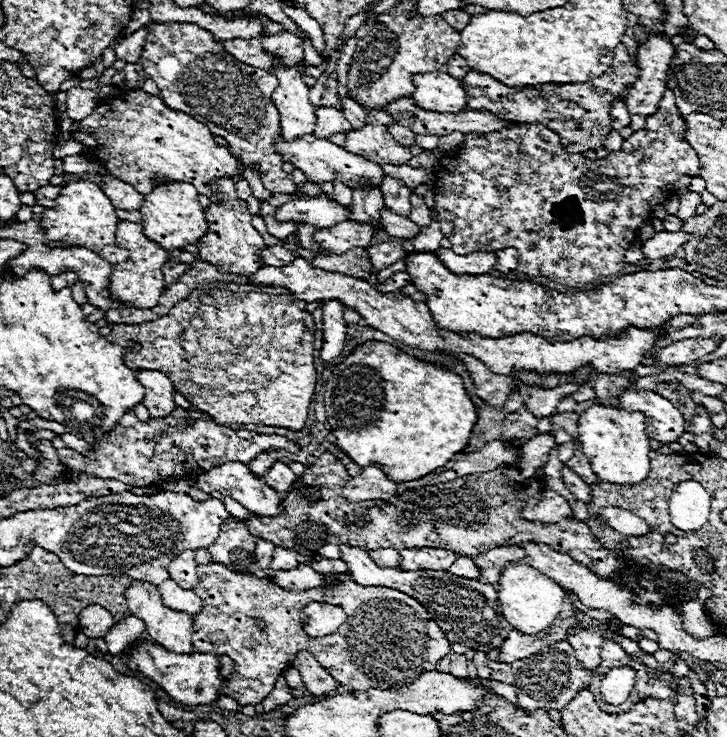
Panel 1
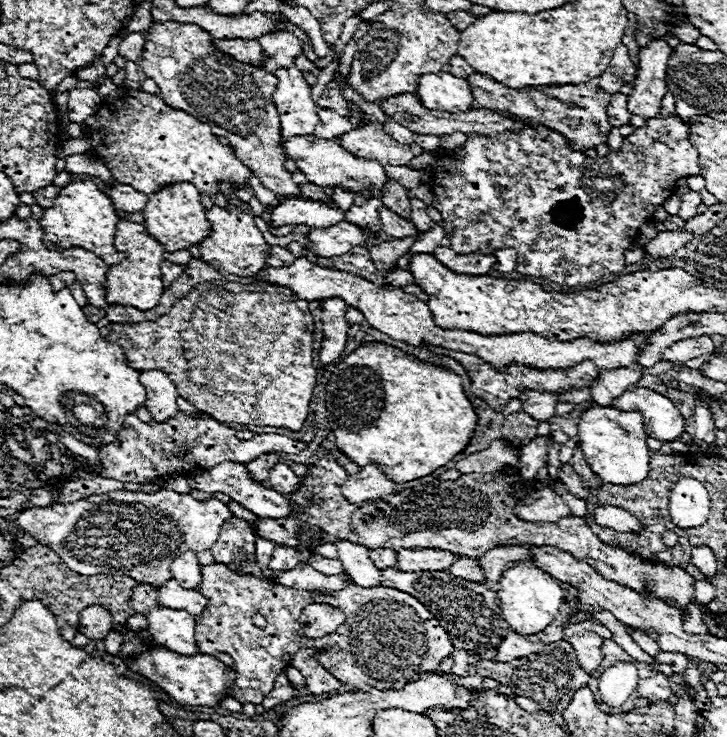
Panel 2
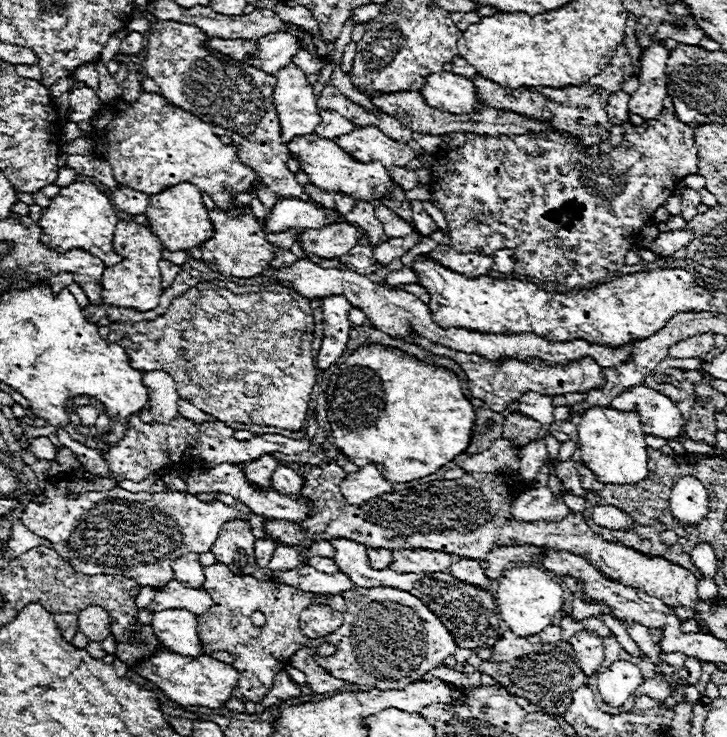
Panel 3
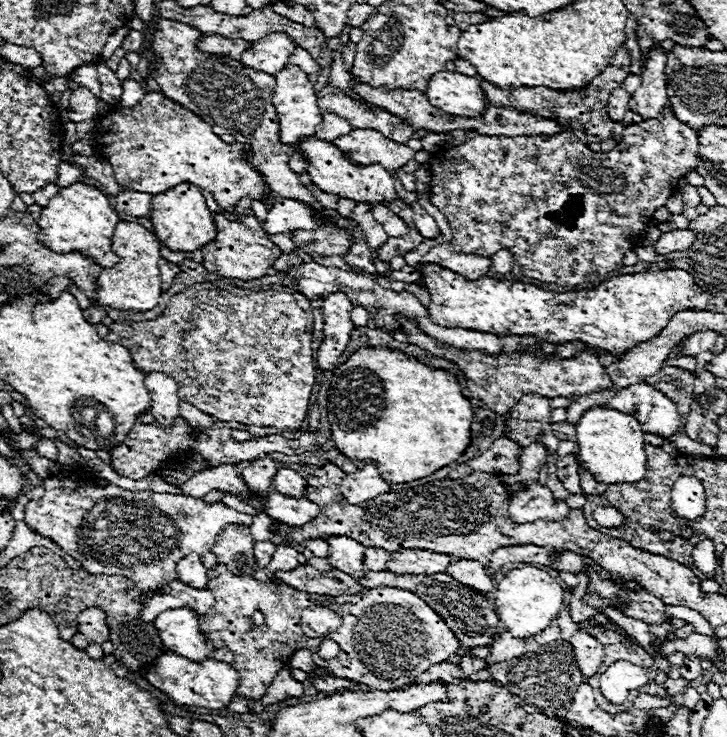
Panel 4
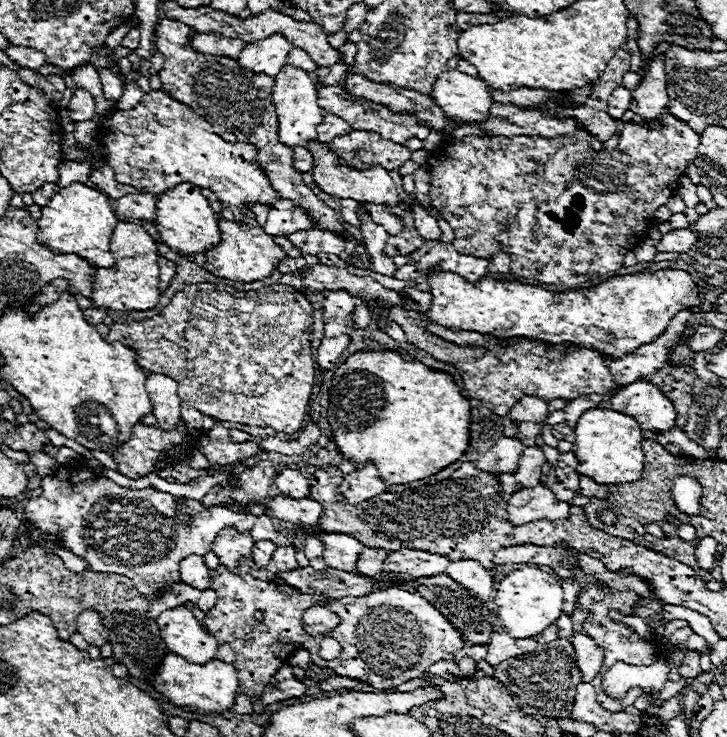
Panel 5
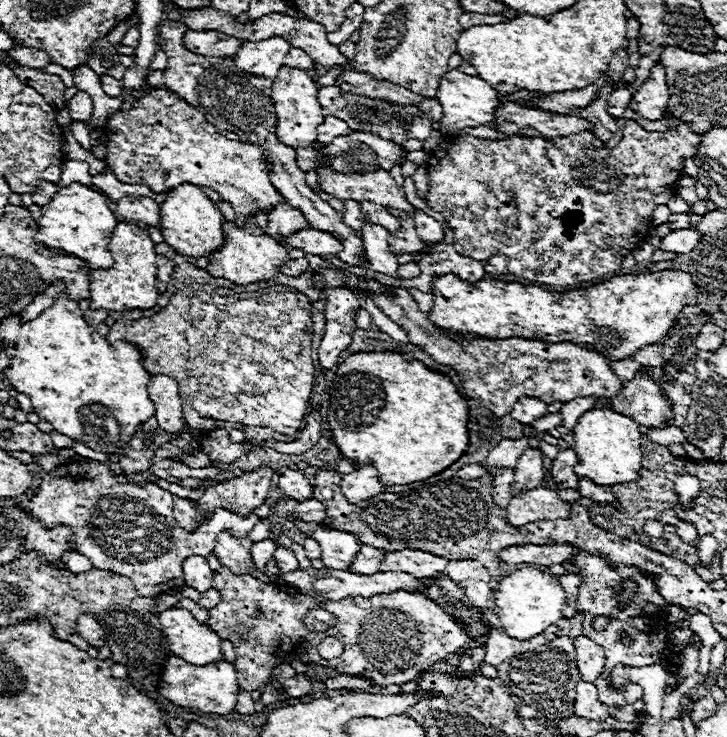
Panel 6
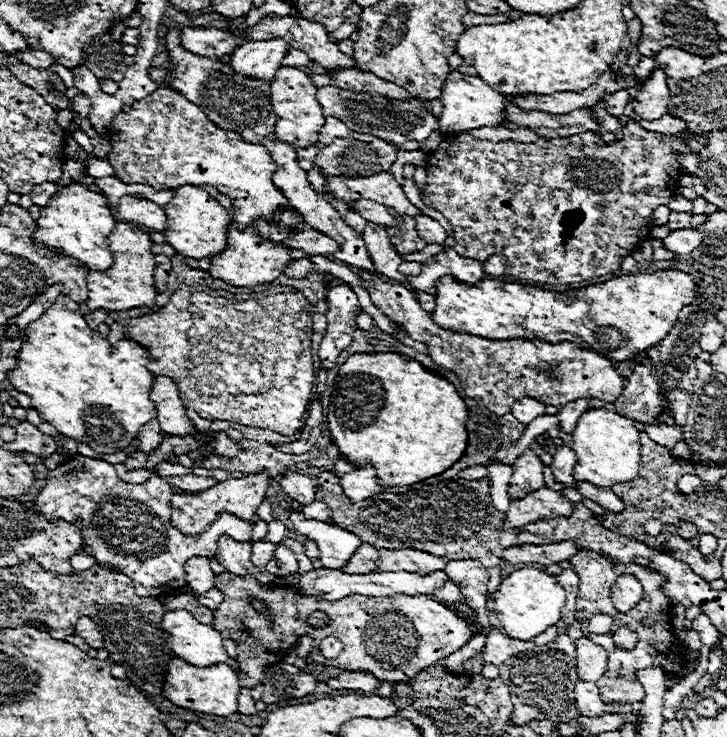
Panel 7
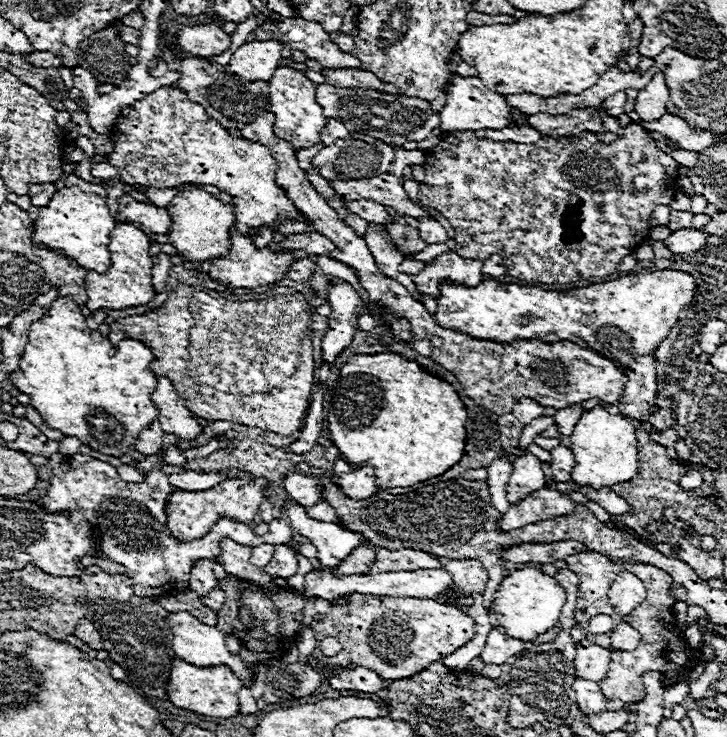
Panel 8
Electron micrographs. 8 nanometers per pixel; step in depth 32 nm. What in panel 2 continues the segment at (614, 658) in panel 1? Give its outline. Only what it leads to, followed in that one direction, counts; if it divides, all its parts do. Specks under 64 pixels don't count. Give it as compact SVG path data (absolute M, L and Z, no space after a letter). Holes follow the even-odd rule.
M604 640L604 646L602 646L602 654L604 654L604 658L602 658L602 664L600 664L600 668L596 670L598 674L602 674L606 668L610 668L610 666L614 666L616 662L634 662L634 664L642 664L642 662L638 662L638 660L634 660L634 658L630 658L614 640Z

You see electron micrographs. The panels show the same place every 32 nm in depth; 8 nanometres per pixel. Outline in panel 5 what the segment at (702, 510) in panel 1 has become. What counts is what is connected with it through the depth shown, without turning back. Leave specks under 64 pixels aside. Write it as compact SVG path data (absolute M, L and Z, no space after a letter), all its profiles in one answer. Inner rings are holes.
M680 476L674 482L674 502L676 508L686 514L686 516L696 516L700 514L700 498L702 498L702 486L696 478L690 476Z

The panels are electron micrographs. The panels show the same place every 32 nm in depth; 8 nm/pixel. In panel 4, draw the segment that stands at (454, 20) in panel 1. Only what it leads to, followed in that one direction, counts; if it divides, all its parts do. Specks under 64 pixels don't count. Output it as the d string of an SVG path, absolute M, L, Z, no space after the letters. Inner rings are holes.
M456 12L452 18L454 18L454 22L456 22L456 26L458 26L460 30L466 30L468 26L472 26L472 24L476 24L476 22L484 22L488 16L478 14L478 12Z

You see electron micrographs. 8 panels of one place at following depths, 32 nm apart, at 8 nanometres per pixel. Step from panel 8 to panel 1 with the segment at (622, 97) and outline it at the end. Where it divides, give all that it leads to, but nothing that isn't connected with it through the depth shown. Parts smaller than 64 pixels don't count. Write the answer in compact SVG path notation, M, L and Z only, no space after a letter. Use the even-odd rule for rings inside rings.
M616 98L616 102L612 102L612 128L620 130L624 126L630 126L630 114L626 110L626 104Z

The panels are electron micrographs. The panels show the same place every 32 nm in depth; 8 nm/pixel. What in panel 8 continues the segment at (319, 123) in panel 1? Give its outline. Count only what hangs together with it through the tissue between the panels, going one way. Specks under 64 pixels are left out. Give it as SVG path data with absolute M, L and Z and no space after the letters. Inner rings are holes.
M328 118L324 130L320 132L320 142L322 144L332 144L336 138L348 138L348 136L350 136L350 132L348 132L348 128L340 120Z

